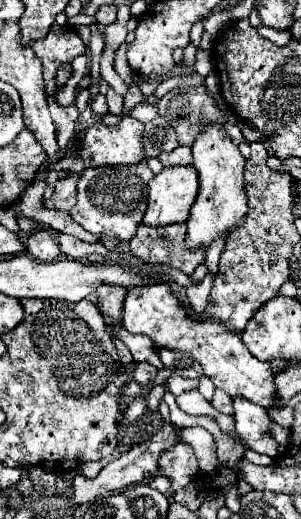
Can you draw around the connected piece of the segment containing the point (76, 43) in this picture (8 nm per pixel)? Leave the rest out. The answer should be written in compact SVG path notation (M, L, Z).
M54 24L50 28L50 32L48 32L46 38L34 40L30 44L30 48L42 60L47 95L56 94L54 76L56 76L56 70L60 68L60 64L72 62L78 54L86 52L86 46L78 38L76 30L72 26L58 26L58 24Z

